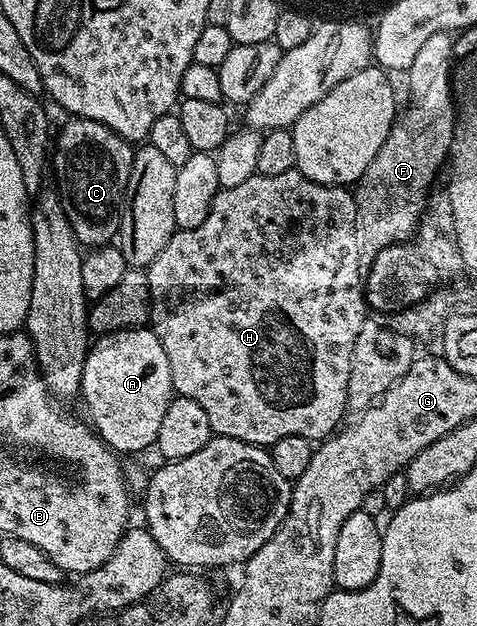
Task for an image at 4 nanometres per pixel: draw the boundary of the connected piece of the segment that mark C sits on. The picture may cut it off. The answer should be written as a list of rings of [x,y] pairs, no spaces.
[[[74,116],[66,120],[68,122],[60,128],[59,135],[56,133],[53,138],[53,166],[55,162],[55,178],[59,181],[59,186],[57,185],[59,202],[65,208],[65,216],[80,247],[106,246],[114,243],[119,233],[125,199],[129,194],[127,181],[133,168],[135,150],[132,143],[126,142],[117,132],[113,132],[97,120]]]

